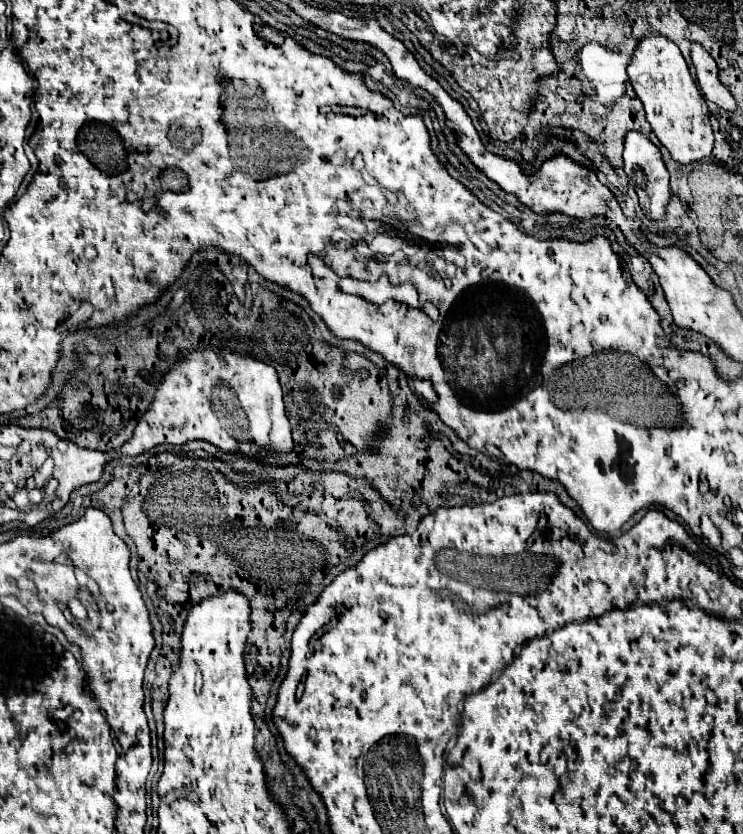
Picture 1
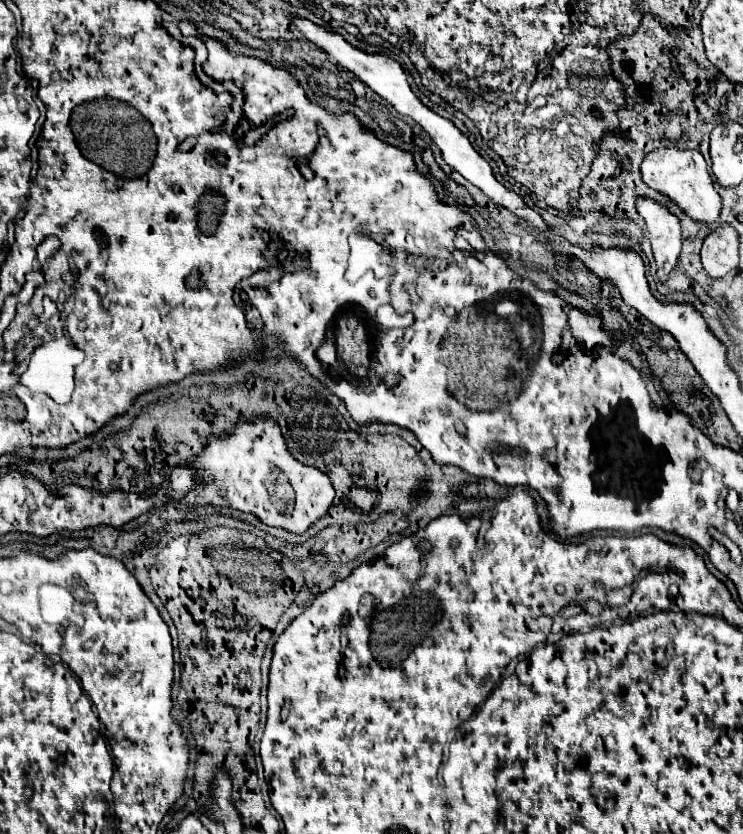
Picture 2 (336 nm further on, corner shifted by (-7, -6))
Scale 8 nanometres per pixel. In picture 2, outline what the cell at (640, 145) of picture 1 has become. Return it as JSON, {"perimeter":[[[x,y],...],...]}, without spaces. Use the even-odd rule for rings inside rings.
{"perimeter":[[[638,197],[636,209],[646,221],[646,235],[652,243],[652,253],[658,265],[660,281],[668,279],[668,273],[678,263],[680,245],[682,245],[682,229],[680,219],[664,205],[656,203],[650,197]]]}

